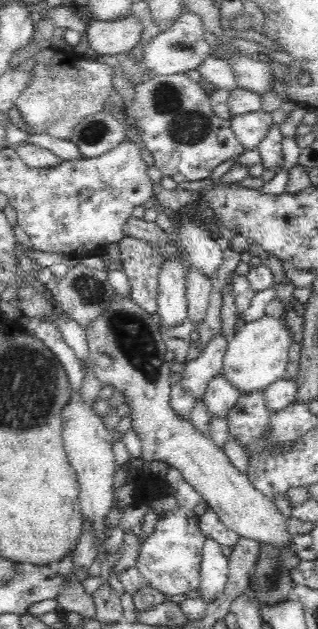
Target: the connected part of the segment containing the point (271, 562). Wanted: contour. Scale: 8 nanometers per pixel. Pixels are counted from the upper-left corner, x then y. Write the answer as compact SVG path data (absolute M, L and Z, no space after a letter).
M260 543L257 568L250 574L250 584L244 595L254 607L278 607L294 596L293 571L300 558L295 546L275 546Z

